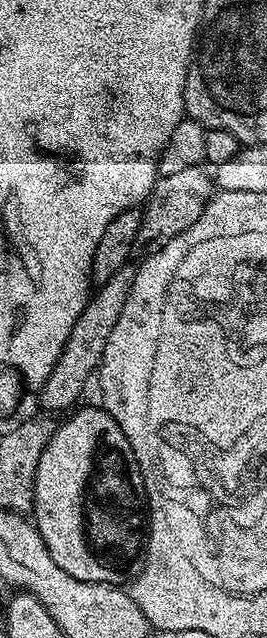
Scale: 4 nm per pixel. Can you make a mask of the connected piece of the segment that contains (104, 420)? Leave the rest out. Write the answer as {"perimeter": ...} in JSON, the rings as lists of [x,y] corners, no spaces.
{"perimeter":[[[97,404],[79,409],[74,409],[65,419],[70,418],[54,429],[43,448],[43,456],[39,456],[31,518],[39,536],[43,536],[43,544],[47,544],[47,552],[51,552],[51,560],[55,560],[63,572],[84,582],[125,584],[137,577],[145,563],[145,480],[135,460],[135,452],[116,420]]]}

